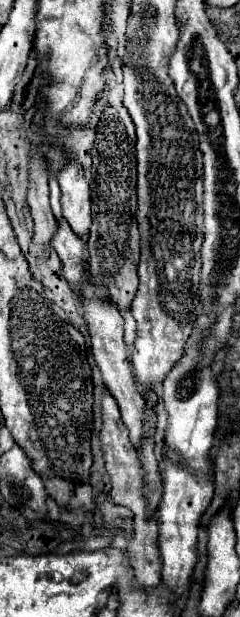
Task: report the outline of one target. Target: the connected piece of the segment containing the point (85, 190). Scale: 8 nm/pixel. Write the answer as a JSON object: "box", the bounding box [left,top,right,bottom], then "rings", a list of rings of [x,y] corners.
{"box":[58,160,92,240],"rings":[[[72,160],[58,174],[60,190],[62,190],[62,212],[74,234],[82,240],[88,238],[88,230],[92,224],[90,218],[90,186],[84,178],[82,168]]]}

